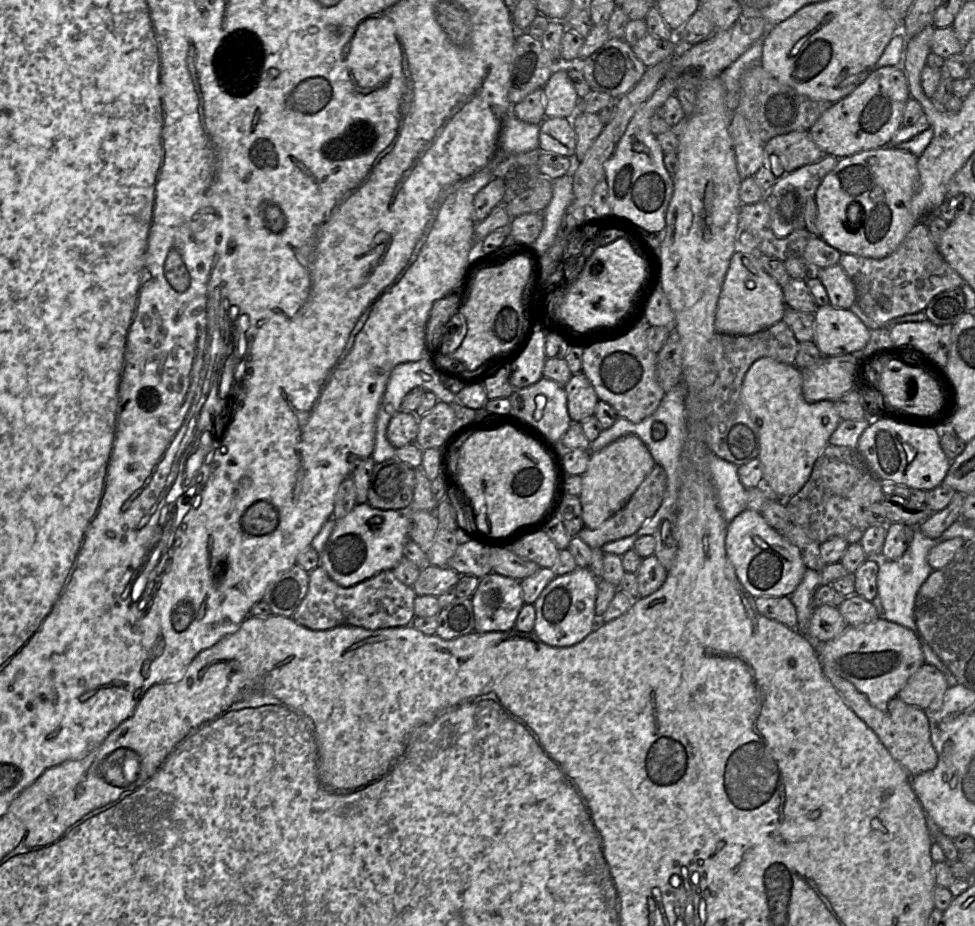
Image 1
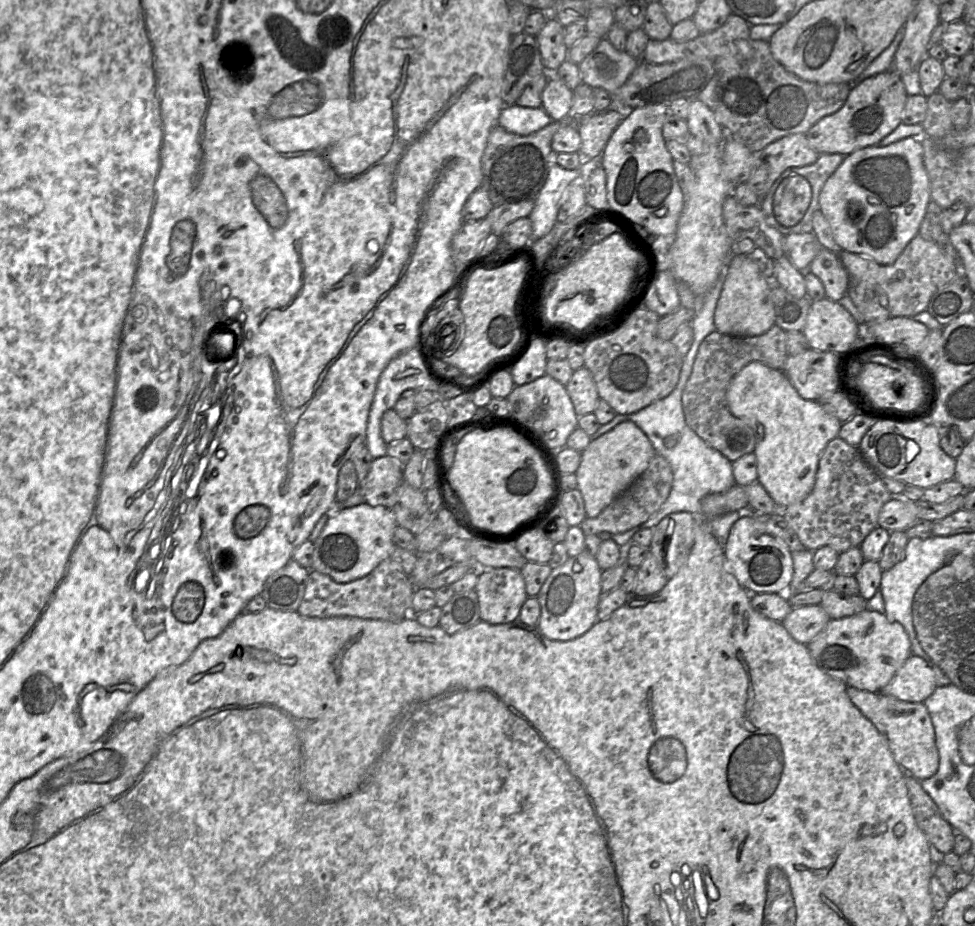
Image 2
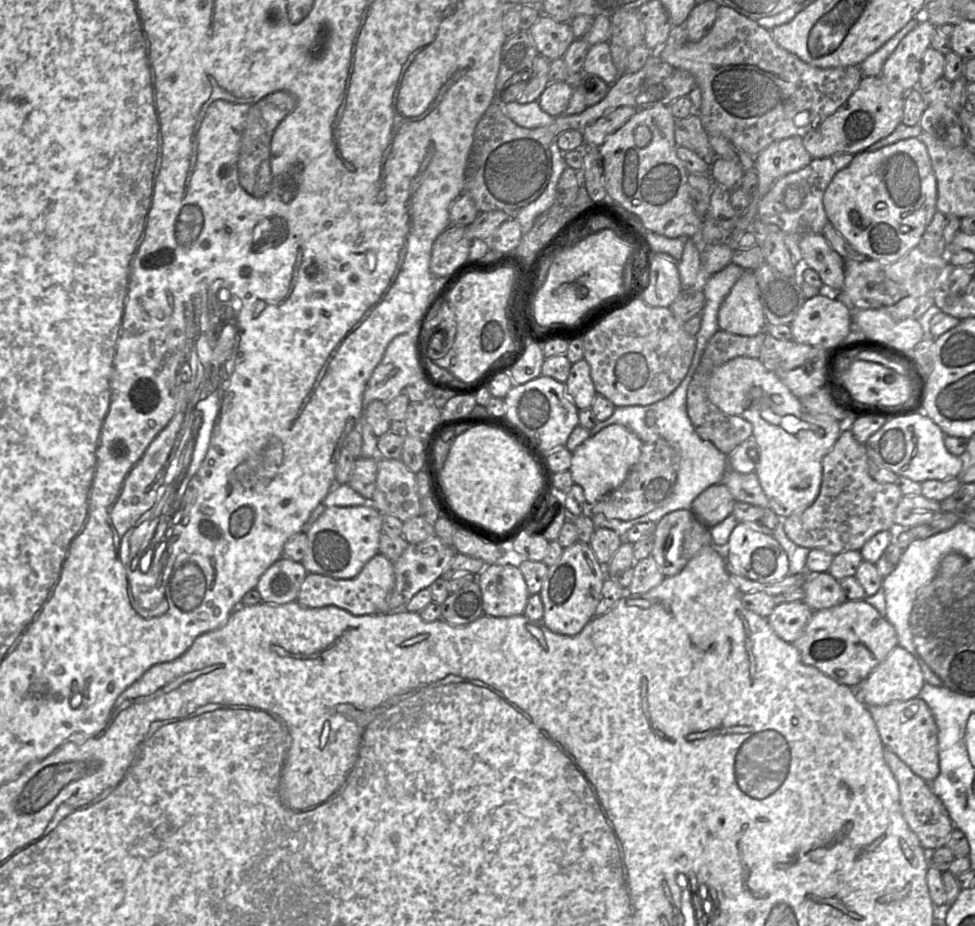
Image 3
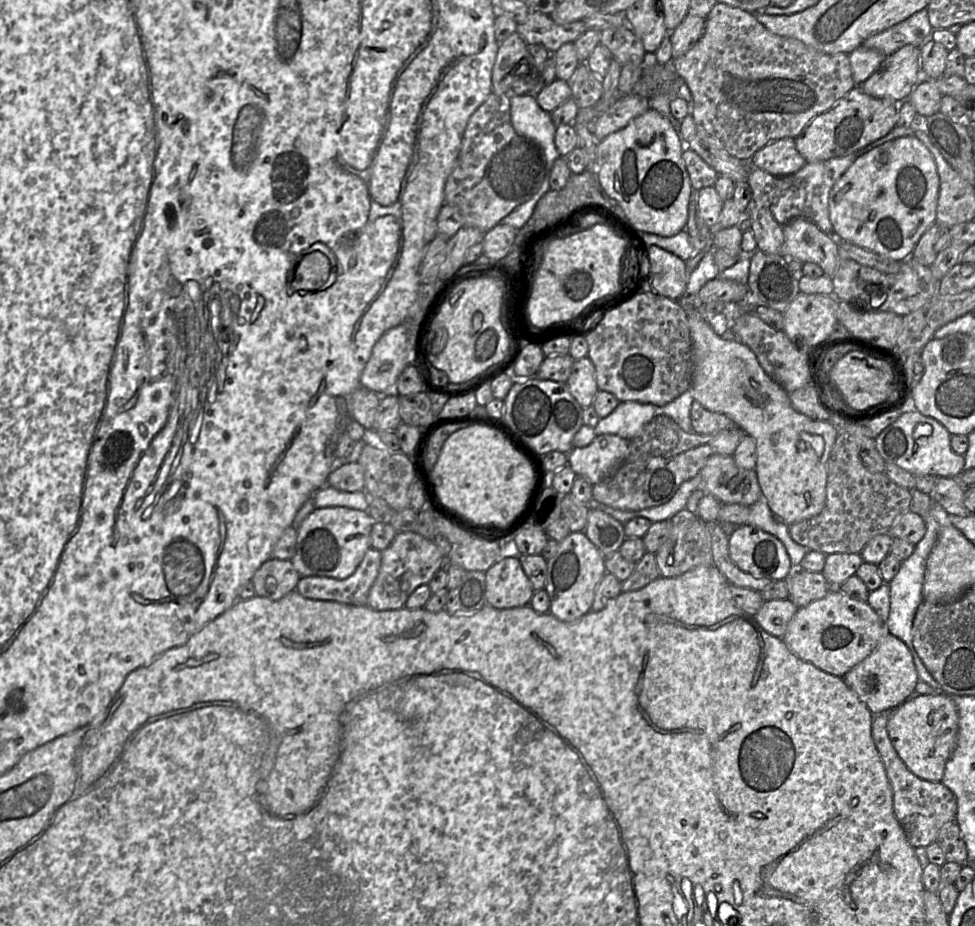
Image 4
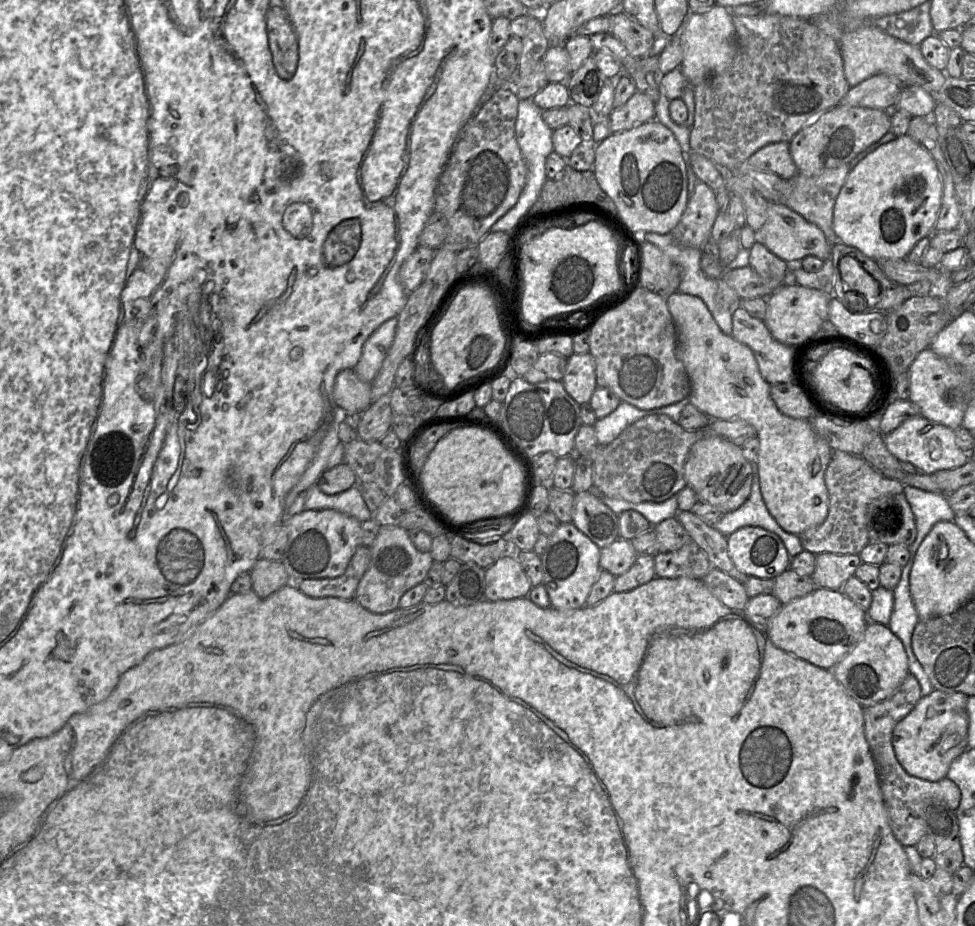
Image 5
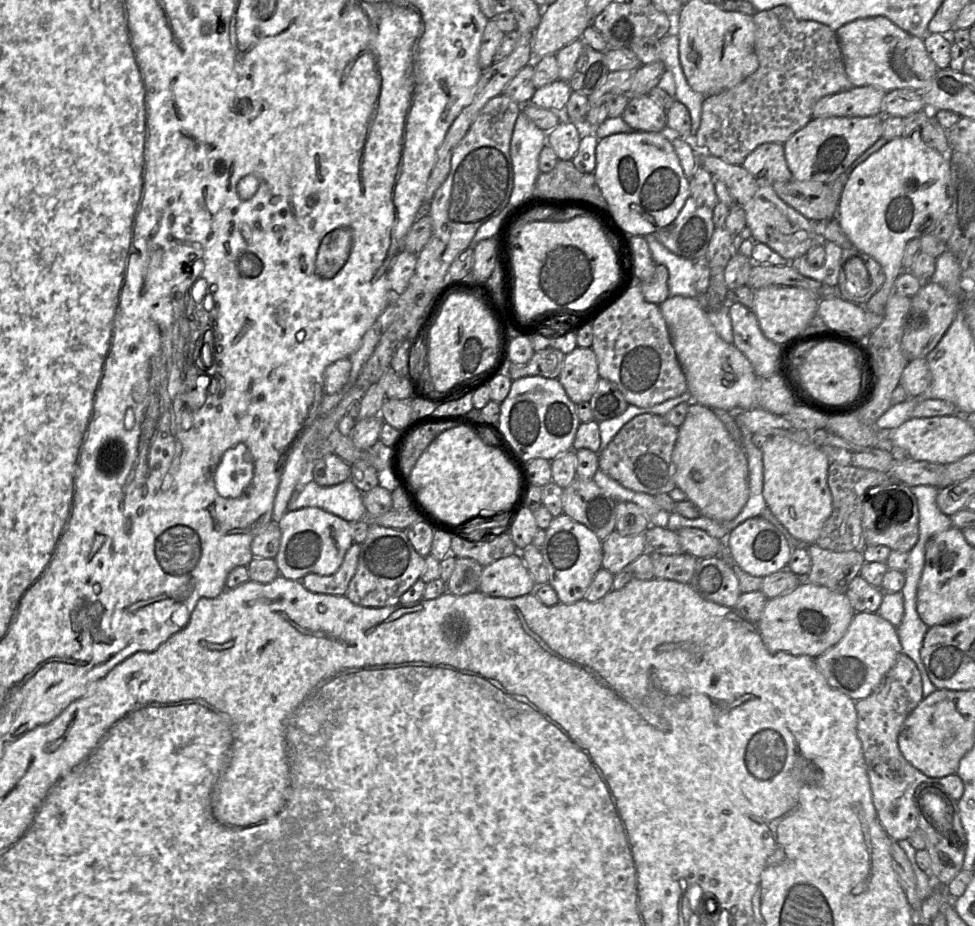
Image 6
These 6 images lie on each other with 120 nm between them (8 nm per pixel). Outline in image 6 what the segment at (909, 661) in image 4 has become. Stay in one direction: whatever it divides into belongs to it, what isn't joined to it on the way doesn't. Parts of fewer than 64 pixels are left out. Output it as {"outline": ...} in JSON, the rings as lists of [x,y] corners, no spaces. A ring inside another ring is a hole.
{"outline":[[[856,612],[840,642],[815,660],[829,685],[856,702],[877,689],[901,653],[897,627],[877,612]]]}

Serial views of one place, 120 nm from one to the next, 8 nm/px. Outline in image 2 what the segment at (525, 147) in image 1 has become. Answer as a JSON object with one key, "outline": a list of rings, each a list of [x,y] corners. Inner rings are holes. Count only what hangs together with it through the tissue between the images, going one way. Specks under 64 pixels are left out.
{"outline":[[[516,104],[504,106],[500,112],[498,125],[507,132],[528,136],[541,130],[553,120],[540,108],[521,107]]]}

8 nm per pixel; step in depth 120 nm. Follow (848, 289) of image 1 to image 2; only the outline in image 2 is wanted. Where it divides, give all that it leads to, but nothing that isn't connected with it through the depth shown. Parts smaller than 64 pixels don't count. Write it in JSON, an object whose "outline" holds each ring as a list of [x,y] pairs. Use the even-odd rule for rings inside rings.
{"outline":[[[822,248],[810,263],[809,272],[822,282],[828,299],[838,302],[847,294],[848,273],[838,253]]]}

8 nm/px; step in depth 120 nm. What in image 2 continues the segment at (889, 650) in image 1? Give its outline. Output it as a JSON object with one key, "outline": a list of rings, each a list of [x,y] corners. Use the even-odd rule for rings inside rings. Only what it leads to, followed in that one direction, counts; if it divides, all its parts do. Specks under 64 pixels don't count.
{"outline":[[[866,609],[841,619],[830,619],[823,630],[807,644],[815,664],[847,686],[880,692],[911,656],[911,641],[899,622],[889,622],[885,614]]]}

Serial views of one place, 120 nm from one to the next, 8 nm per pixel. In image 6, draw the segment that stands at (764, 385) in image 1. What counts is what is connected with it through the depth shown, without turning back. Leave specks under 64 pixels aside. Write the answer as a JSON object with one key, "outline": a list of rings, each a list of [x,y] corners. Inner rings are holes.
{"outline":[[[670,296],[659,304],[659,308],[669,328],[692,402],[729,412],[757,408],[757,375],[751,363],[734,344],[725,342],[717,334],[700,302],[696,298]],[[780,435],[769,436],[763,447],[763,497],[773,515],[803,545],[814,544],[832,513],[828,486],[831,463],[820,449]]]}

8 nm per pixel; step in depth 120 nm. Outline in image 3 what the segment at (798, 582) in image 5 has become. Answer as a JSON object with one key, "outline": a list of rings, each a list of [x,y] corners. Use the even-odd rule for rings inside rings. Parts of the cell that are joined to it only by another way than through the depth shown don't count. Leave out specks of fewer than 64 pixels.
{"outline":[[[809,573],[801,587],[805,592],[803,600],[813,611],[827,609],[842,604],[847,597],[830,573]]]}

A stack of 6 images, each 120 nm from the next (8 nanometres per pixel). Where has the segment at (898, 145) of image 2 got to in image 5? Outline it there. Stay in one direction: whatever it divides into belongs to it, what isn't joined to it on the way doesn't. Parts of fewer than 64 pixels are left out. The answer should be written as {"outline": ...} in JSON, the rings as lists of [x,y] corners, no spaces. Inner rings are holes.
{"outline":[[[903,134],[888,141],[867,154],[852,169],[850,169],[843,186],[836,198],[833,209],[833,230],[841,243],[860,250],[874,260],[905,258],[913,246],[923,237],[931,236],[941,207],[942,183],[937,165],[931,154],[908,134]]]}

